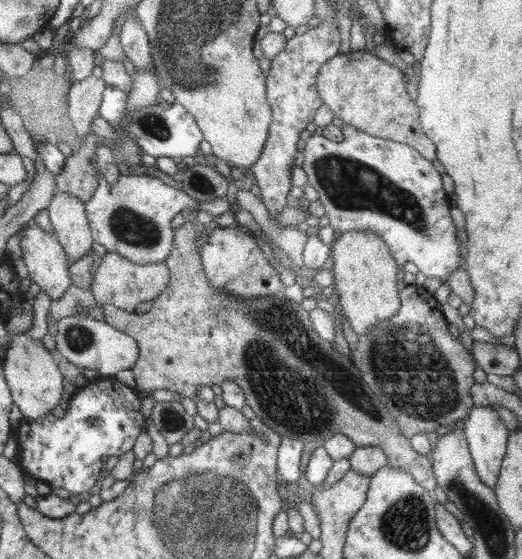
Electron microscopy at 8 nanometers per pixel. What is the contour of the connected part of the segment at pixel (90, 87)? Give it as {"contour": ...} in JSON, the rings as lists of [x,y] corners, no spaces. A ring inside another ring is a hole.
{"contour":[[[92,75],[72,82],[68,94],[68,113],[74,131],[81,140],[92,132],[92,120],[99,115],[104,90],[104,81]]]}

